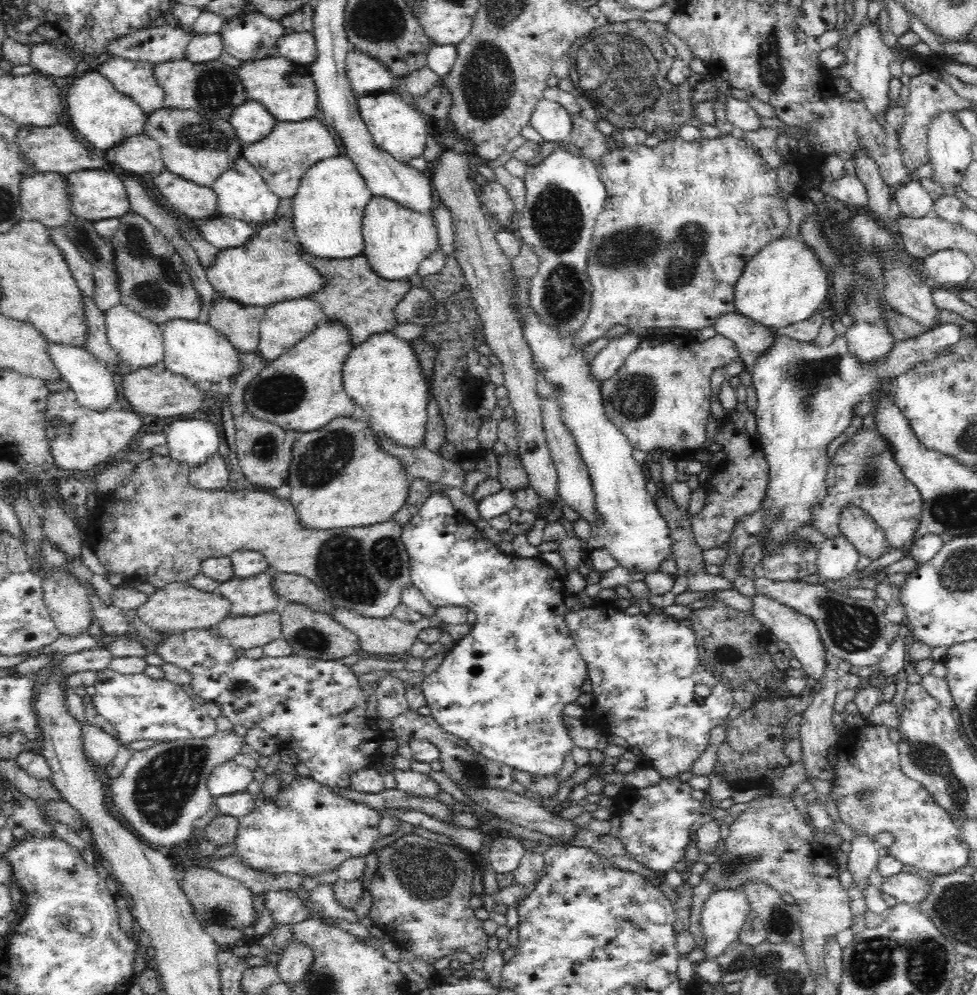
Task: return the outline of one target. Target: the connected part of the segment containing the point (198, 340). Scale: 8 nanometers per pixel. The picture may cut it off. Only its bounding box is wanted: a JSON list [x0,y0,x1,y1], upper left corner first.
[161,319,243,385]

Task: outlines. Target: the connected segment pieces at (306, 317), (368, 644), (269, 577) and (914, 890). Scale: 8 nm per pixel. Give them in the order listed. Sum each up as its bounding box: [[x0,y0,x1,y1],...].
[[256,297,324,362],[331,606,442,655],[215,570,280,616],[881,872,929,906]]

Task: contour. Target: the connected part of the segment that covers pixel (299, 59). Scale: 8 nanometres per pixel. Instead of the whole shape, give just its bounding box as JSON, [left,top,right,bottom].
[276,31,318,65]

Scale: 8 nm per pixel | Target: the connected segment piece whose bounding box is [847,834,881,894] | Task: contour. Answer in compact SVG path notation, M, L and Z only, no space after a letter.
M866 834L861 837L855 835L851 844L852 849L848 853L847 868L853 876L853 884L865 894L868 877L881 857L878 853L880 846L872 842Z

